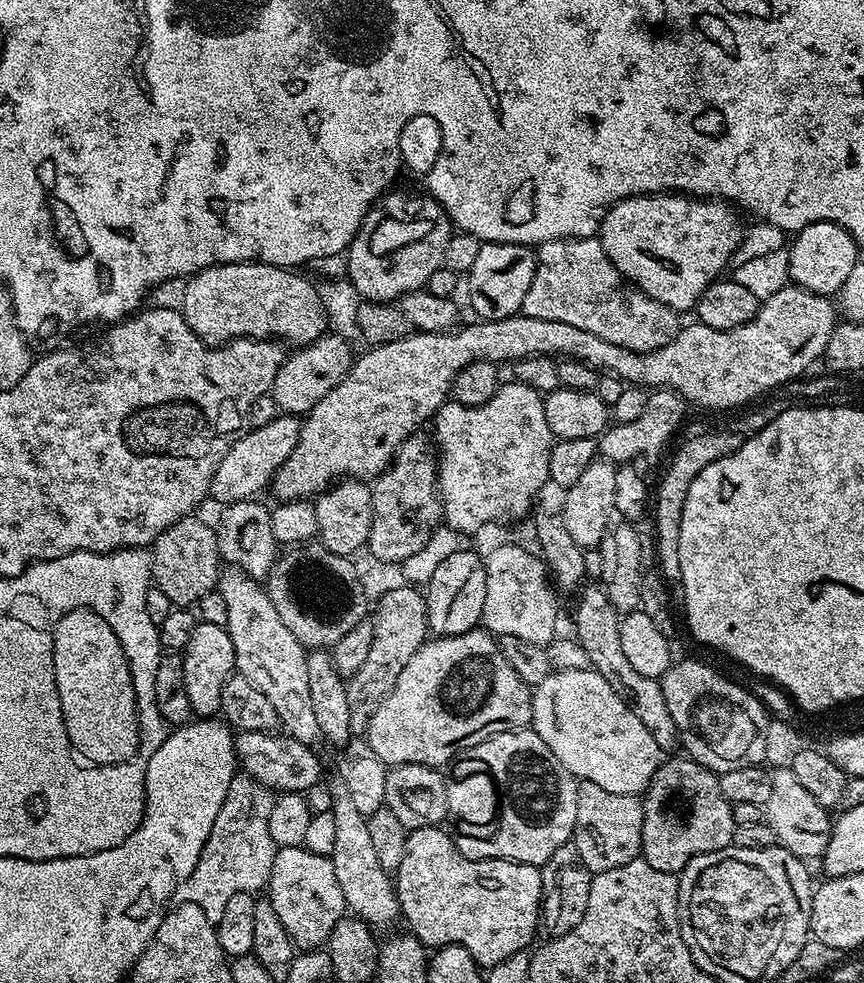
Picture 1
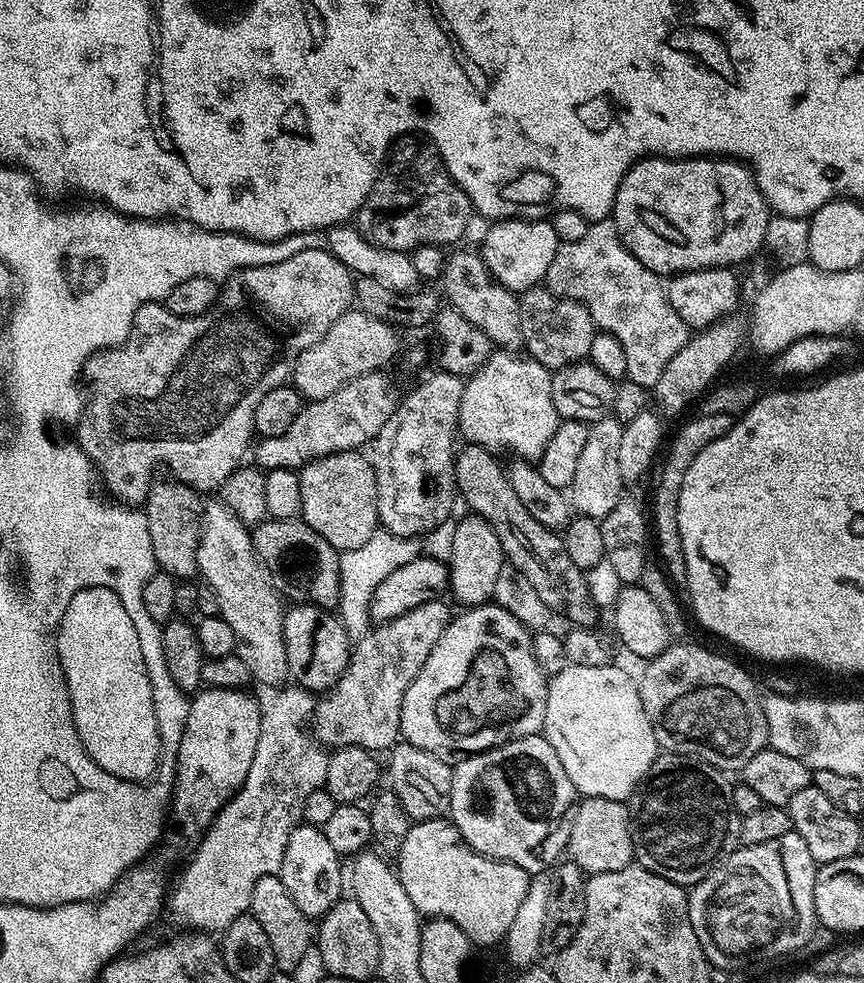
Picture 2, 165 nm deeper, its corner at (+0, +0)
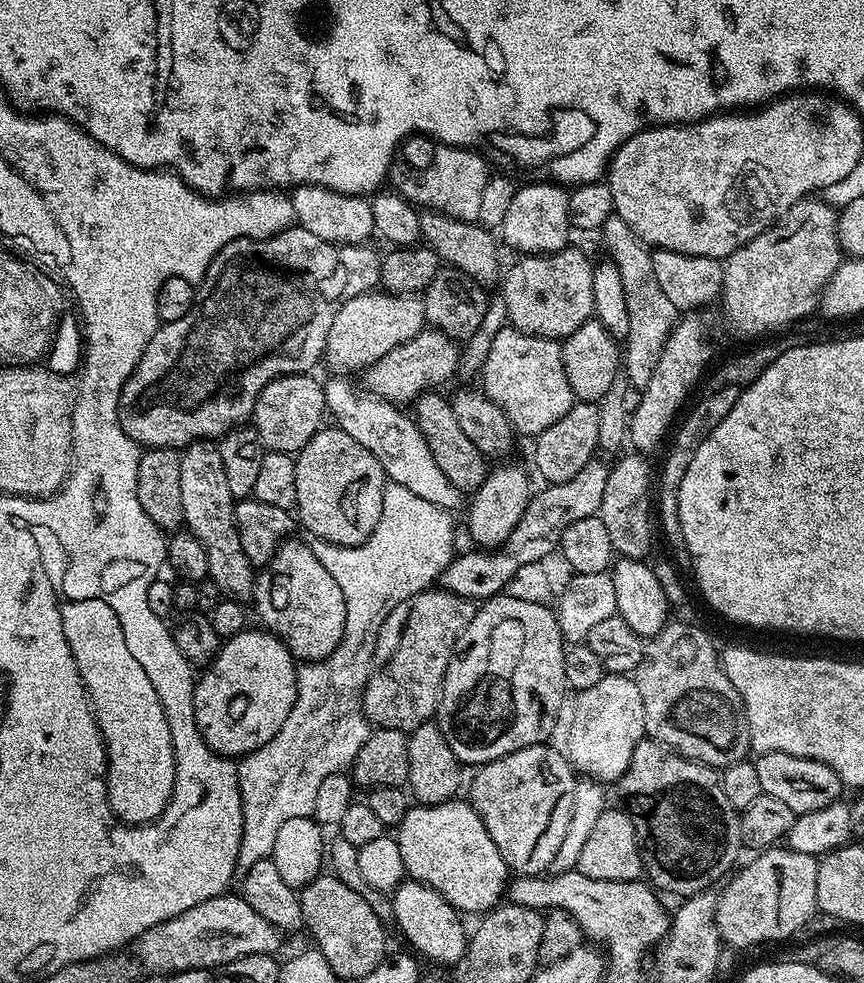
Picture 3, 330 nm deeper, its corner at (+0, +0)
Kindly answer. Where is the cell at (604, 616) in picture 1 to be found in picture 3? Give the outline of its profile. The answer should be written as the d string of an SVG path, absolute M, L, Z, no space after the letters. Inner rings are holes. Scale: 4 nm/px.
M433 390L421 395L414 402L414 409L416 408L414 419L431 448L438 468L461 493L471 494L483 484L489 474L490 466L487 457L481 454L478 446L474 445L470 436L459 425L451 401L446 396L440 396L440 394Z

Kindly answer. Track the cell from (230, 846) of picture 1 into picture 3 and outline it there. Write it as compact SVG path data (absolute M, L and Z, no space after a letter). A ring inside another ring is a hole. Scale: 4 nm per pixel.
M385 483L382 494L382 514L374 534L358 546L338 546L334 542L313 539L314 558L330 570L334 582L342 589L342 598L346 598L346 630L342 642L324 660L304 662L296 669L296 701L290 710L290 718L282 722L282 730L258 750L249 752L239 761L240 797L242 798L242 842L236 859L241 869L254 866L254 862L271 857L274 850L274 838L278 829L290 818L311 816L314 810L314 797L325 778L330 774L351 769L356 755L362 750L370 735L368 719L364 717L364 688L368 685L368 675L372 672L374 646L378 642L378 630L382 622L406 598L433 587L440 579L440 573L450 566L453 556L457 555L456 528L452 525L451 511L418 498L406 486Z

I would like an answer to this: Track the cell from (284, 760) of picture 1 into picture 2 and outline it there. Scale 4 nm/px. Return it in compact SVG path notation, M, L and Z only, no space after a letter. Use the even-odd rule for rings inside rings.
M438 599L434 602L426 602L422 606L414 606L414 610L406 610L406 614L398 618L387 620L385 624L376 624L361 640L355 641L344 677L317 703L313 713L312 732L321 744L332 750L362 747L373 754L380 754L380 751L383 753L391 749L401 739L402 698L406 698L406 690L410 682L418 678L418 670L426 666L426 658L430 658L430 650L434 650L438 638L442 638L446 630L450 611L448 612L444 603L443 599Z

